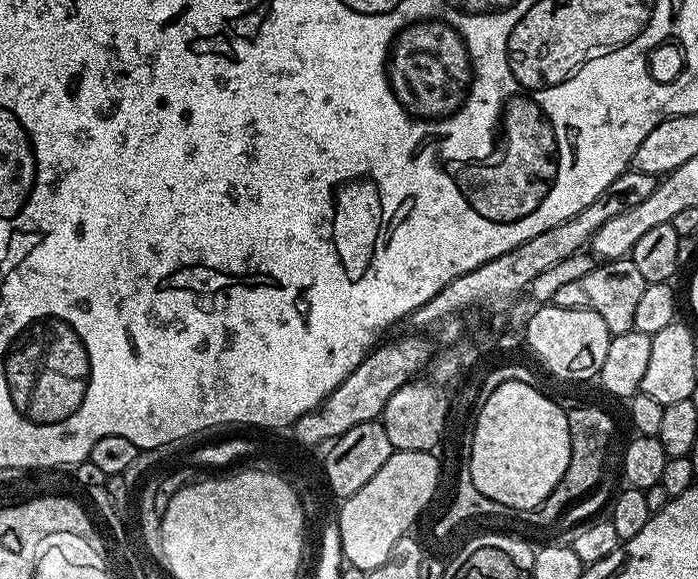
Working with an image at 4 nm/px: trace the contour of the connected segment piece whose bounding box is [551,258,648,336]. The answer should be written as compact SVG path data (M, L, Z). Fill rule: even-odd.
M630 258L623 260L610 260L607 262L597 263L590 270L590 274L582 274L582 278L577 278L563 285L554 294L551 303L558 308L585 308L594 310L594 314L602 314L602 322L606 322L609 332L613 336L626 334L634 329L634 314L638 307L638 301L642 299L642 290L646 290L646 278L642 278L642 273L638 271L638 266Z

